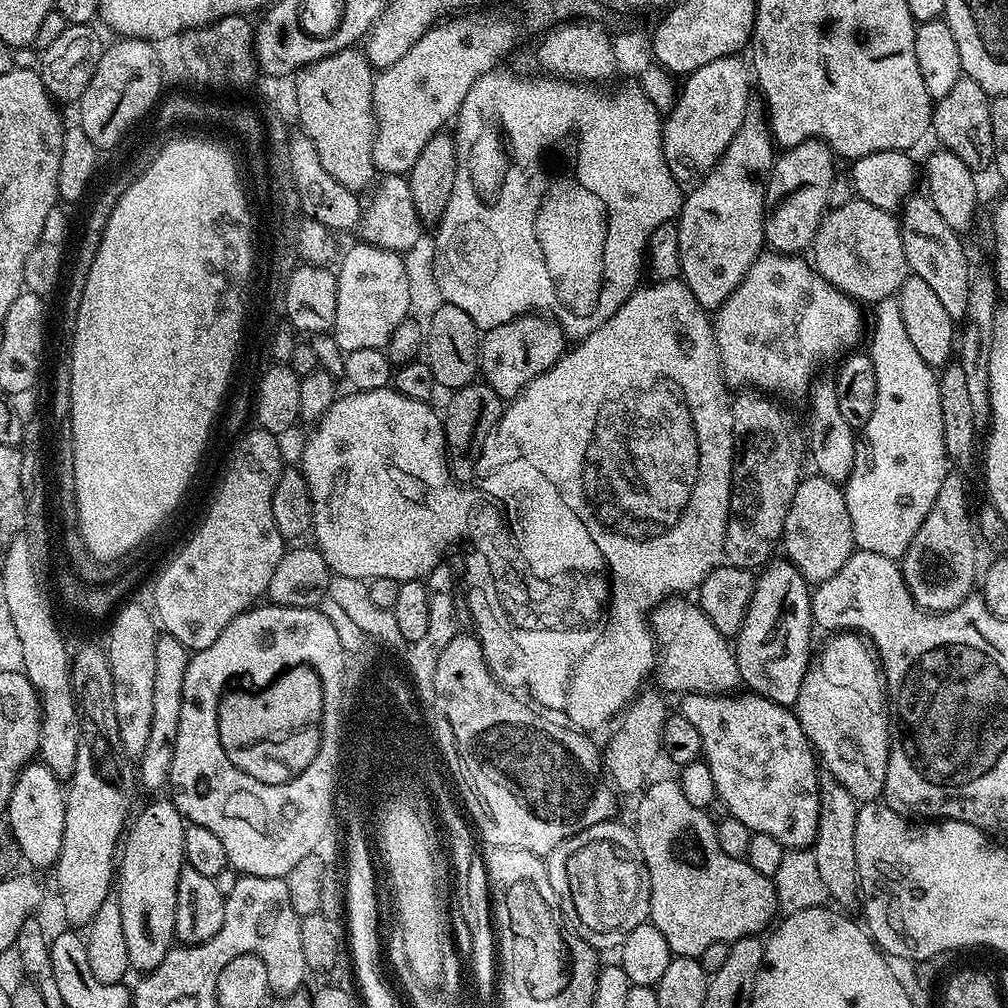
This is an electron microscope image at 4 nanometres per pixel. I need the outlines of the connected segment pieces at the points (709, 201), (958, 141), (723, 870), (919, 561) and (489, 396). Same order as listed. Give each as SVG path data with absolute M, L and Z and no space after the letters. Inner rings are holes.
M749 111L735 138L725 148L720 160L701 179L700 185L685 195L684 204L675 221L678 232L678 254L680 255L680 276L688 289L698 298L705 310L715 310L735 290L749 266L756 261L765 247L764 239L764 189L766 177L774 163L774 141L772 129L763 111Z
M961 75L954 87L941 100L935 101L932 110L931 131L941 140L947 151L958 154L966 166L974 170L981 170L993 163L996 151L994 150L994 130L992 129L992 100L978 82L969 76Z
M675 779L649 783L640 797L634 831L650 874L648 915L655 928L662 930L662 938L666 938L666 946L670 946L673 956L699 958L706 946L730 945L734 940L762 933L764 927L767 929L773 923L772 915L777 915L778 909L772 877L758 874L758 870L754 870L745 859L730 858L730 854L718 846L717 823L710 819L705 809L687 800L680 783Z
M950 470L942 480L941 489L934 500L930 513L918 528L914 538L911 539L910 546L900 559L901 576L904 584L908 588L912 599L924 611L946 612L958 605L971 595L974 580L978 578L978 568L976 572L976 532L974 522L970 520L968 510L968 492L966 490L965 476L961 471Z
M473 382L465 388L457 388L449 396L452 397L448 400L448 409L443 409L442 412L448 469L452 471L453 480L471 481L475 477L476 463L481 450L484 449L486 438L495 430L506 404L489 384L483 382Z

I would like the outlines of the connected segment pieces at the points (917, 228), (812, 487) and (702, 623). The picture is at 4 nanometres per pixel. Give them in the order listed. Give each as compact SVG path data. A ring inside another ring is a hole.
M913 194L904 201L899 213L900 237L907 271L913 276L922 278L934 295L942 302L942 307L948 311L953 322L965 319L967 299L973 269L968 269L968 256L964 253L961 233L950 230L945 220L934 210L934 202L927 195Z
M819 474L805 475L794 490L794 502L786 514L782 550L811 585L828 581L857 551L854 542L854 526L850 522L850 510L846 510L846 498L841 485Z
M669 598L656 605L650 613L652 634L658 645L658 659L654 680L665 693L687 694L697 692L707 696L732 694L742 681L736 665L736 653L729 637L723 636L714 622L706 618L699 603L688 598Z

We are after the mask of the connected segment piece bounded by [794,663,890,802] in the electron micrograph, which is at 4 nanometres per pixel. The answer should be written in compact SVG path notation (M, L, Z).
M813 663L804 675L802 690L798 690L798 698L794 705L794 711L806 738L810 741L822 765L823 771L834 777L858 802L876 802L884 795L884 783L886 782L886 766L888 765L888 749L890 747L890 721L882 718L880 714L872 712L870 706L856 698L848 686L838 686L834 682L826 682L820 676L820 668Z

